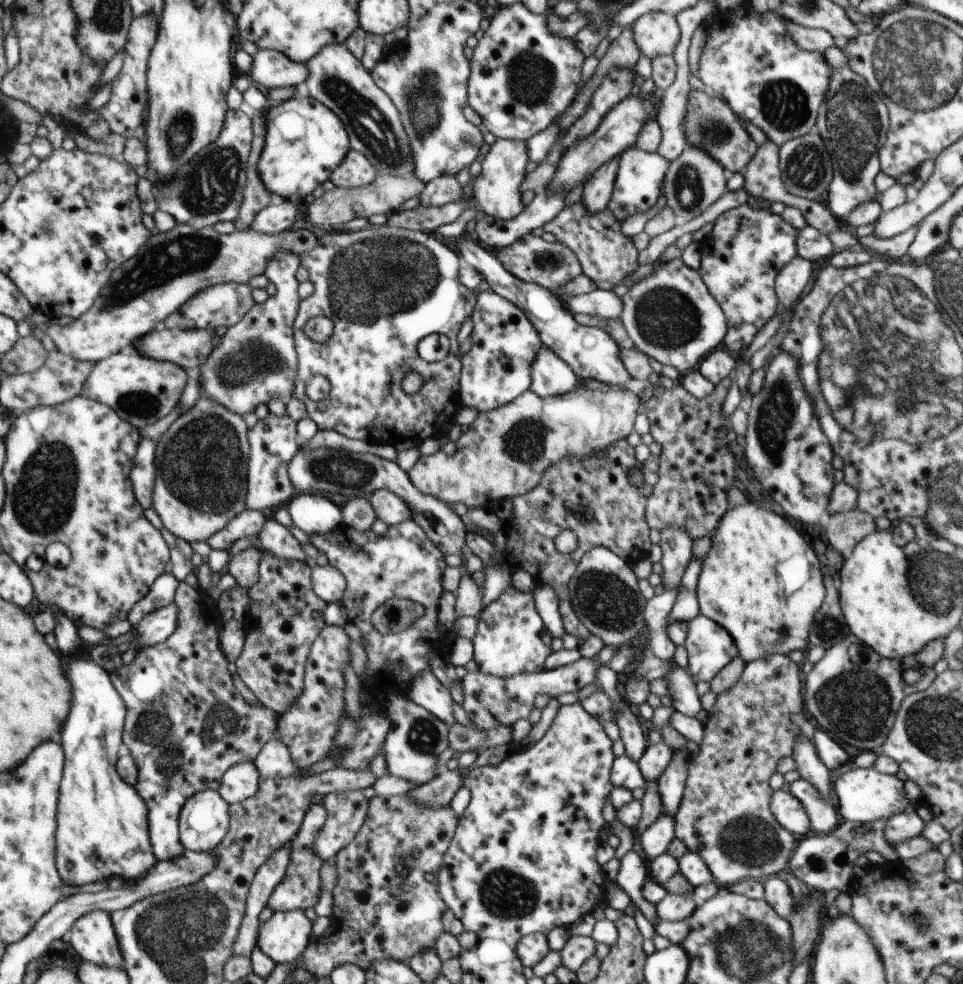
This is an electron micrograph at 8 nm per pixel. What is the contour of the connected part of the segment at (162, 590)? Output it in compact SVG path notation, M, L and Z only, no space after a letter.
M172 572L162 574L152 584L148 594L136 602L128 613L127 620L131 626L136 626L144 616L172 603L178 586L180 586L180 582L176 580L176 576Z

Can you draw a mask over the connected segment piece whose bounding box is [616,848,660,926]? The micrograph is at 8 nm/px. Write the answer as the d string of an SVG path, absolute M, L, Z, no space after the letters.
M638 848L631 849L622 858L616 877L616 884L626 891L632 903L654 926L660 922L655 904L642 896L642 888L650 878L648 863Z

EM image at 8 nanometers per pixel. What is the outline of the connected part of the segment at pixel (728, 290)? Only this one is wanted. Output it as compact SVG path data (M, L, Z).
M744 203L720 214L708 238L699 242L700 276L727 318L725 346L740 356L761 328L776 315L775 280L778 272L798 256L798 230L781 215Z

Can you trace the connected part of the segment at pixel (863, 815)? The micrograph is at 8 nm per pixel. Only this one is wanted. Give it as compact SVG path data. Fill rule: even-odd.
M874 767L869 768L854 768L848 772L844 772L838 776L838 780L834 782L834 790L838 796L838 813L841 820L853 821L856 823L871 823L877 820L887 820L890 817L913 810L911 807L915 804L908 800L905 792L905 784L896 775L888 775L878 772Z

